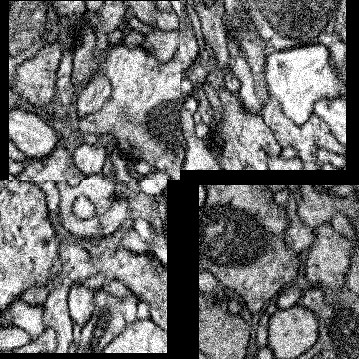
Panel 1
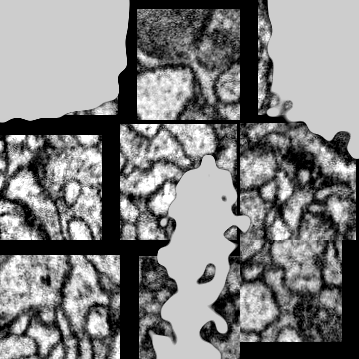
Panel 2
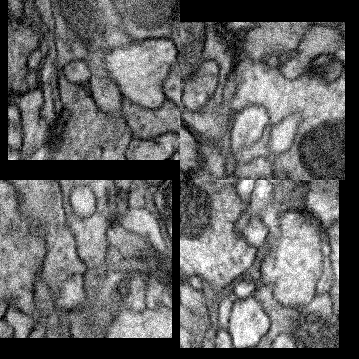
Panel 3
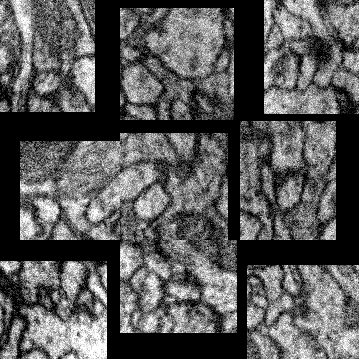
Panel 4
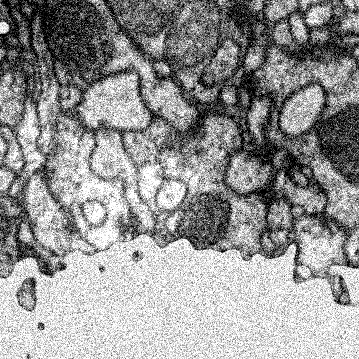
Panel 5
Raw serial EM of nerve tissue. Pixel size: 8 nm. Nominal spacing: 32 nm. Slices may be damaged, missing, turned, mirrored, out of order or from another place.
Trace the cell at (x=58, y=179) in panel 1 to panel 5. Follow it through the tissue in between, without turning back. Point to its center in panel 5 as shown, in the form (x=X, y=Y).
(x=219, y=233)

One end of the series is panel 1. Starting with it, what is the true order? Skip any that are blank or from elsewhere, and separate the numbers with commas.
1, 2, 3, 4, 5

